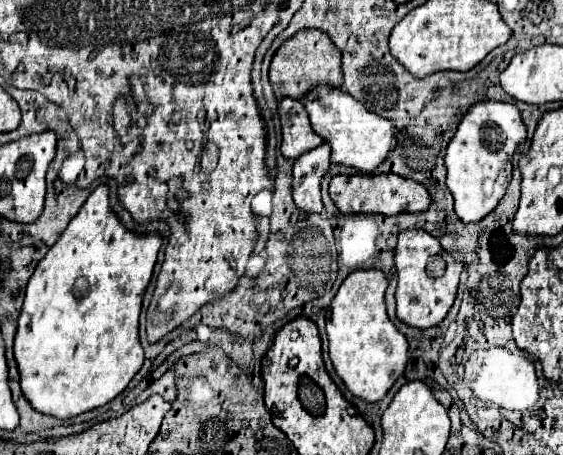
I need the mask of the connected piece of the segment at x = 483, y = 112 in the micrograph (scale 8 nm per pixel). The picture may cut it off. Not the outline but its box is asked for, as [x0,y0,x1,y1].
[445,101,527,223]

